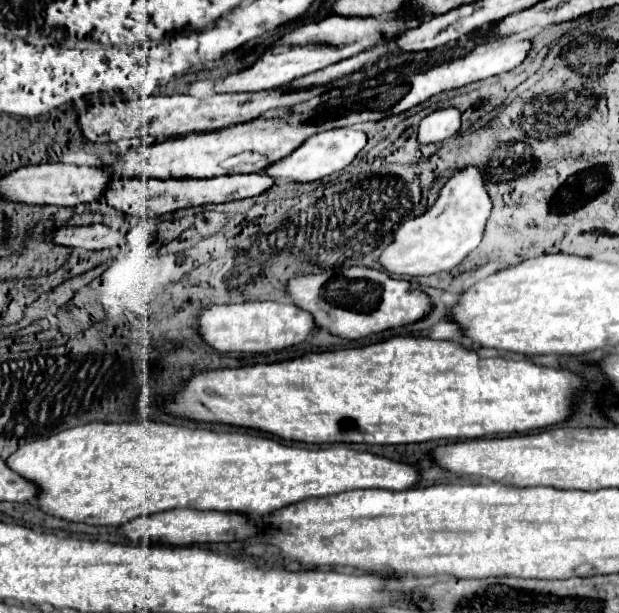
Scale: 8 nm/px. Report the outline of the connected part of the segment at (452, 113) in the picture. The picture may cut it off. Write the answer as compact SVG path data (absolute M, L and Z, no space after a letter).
M458 108L434 110L426 118L422 118L418 142L420 144L440 142L440 140L454 136L458 130L460 130L460 110Z

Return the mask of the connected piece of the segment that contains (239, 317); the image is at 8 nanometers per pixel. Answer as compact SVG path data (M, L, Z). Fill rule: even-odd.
M270 302L216 304L202 308L198 314L200 338L216 352L272 354L304 342L314 328L316 326L312 316L308 316L306 310L294 304L270 304Z

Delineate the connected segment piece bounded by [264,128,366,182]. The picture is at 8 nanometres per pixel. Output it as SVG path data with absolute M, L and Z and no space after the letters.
M336 128L336 130L318 132L318 134L310 136L308 140L304 140L304 144L300 144L300 148L296 148L296 152L290 152L288 156L284 156L284 160L278 160L278 164L270 164L264 174L268 174L270 178L312 182L312 180L318 180L328 174L336 174L336 172L344 170L356 158L356 154L364 148L364 144L366 144L366 134L358 128Z

